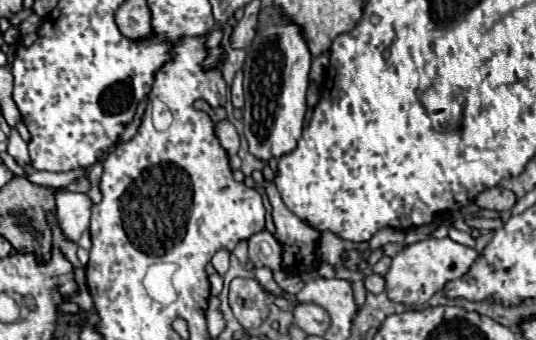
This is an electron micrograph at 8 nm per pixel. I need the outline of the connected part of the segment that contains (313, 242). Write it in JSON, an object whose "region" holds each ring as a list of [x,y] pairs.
{"region":[[[255,170],[251,176],[253,176],[253,180],[255,180],[257,184],[261,184],[261,186],[265,188],[265,192],[267,192],[267,196],[269,196],[269,202],[271,202],[271,206],[273,206],[273,212],[271,212],[273,224],[275,224],[275,234],[273,234],[273,236],[275,236],[275,240],[277,240],[277,242],[281,244],[281,248],[283,248],[283,256],[281,256],[281,258],[283,258],[283,262],[281,262],[283,270],[285,270],[287,274],[301,274],[301,272],[309,272],[309,270],[317,268],[317,266],[319,266],[317,248],[319,248],[319,236],[321,236],[321,232],[315,230],[315,228],[311,228],[307,222],[303,222],[303,220],[297,218],[291,210],[285,208],[285,204],[283,204],[283,200],[281,200],[281,194],[279,194],[279,190],[275,188],[275,182],[267,182],[259,170]]]}

